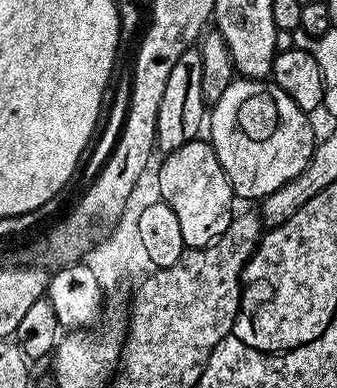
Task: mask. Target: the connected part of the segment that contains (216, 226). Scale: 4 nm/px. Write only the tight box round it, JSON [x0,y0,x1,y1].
[159,140,234,249]

